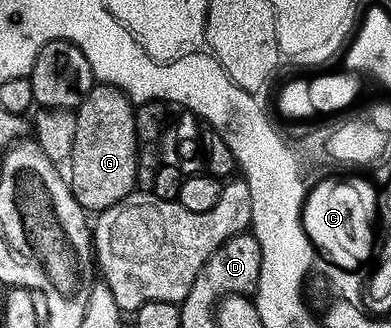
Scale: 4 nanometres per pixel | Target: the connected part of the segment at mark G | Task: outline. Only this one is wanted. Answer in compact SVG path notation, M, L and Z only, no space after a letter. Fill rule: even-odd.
M93 84L92 90L84 96L75 110L74 155L72 156L72 176L70 184L74 199L89 214L98 215L103 209L114 207L122 198L128 197L137 188L138 146L136 144L136 110L133 102L112 85Z

